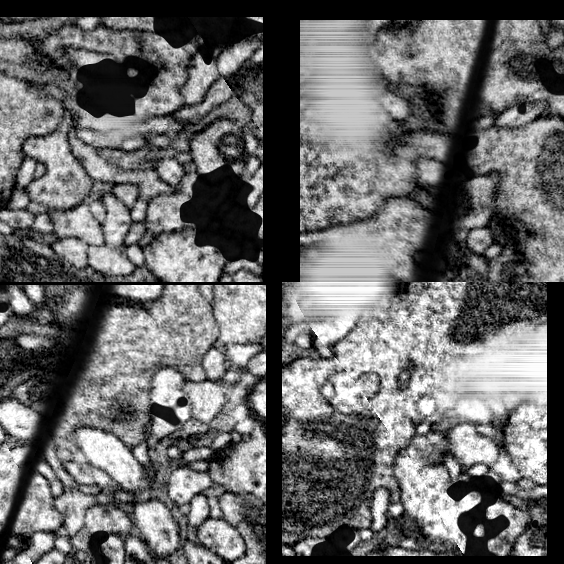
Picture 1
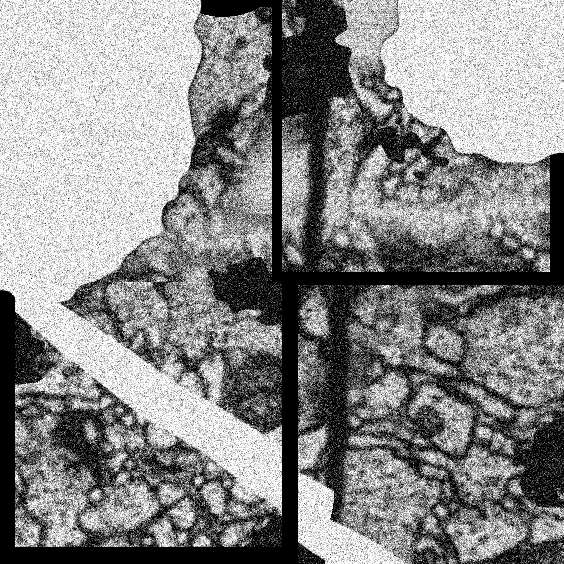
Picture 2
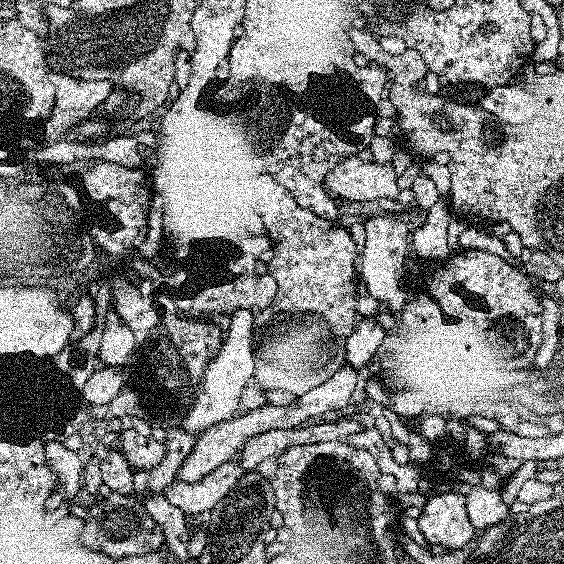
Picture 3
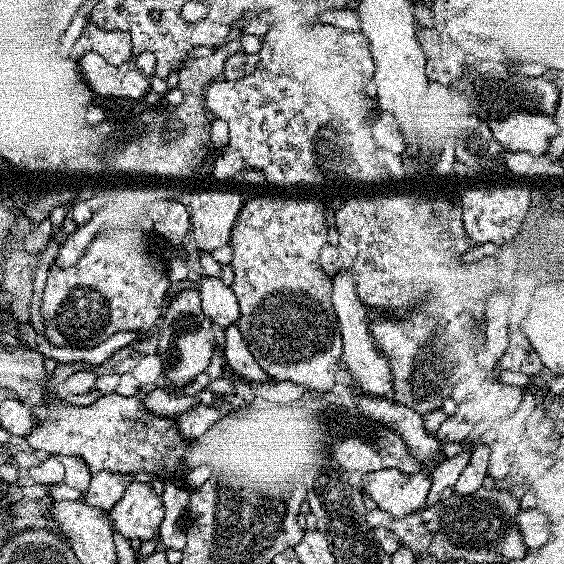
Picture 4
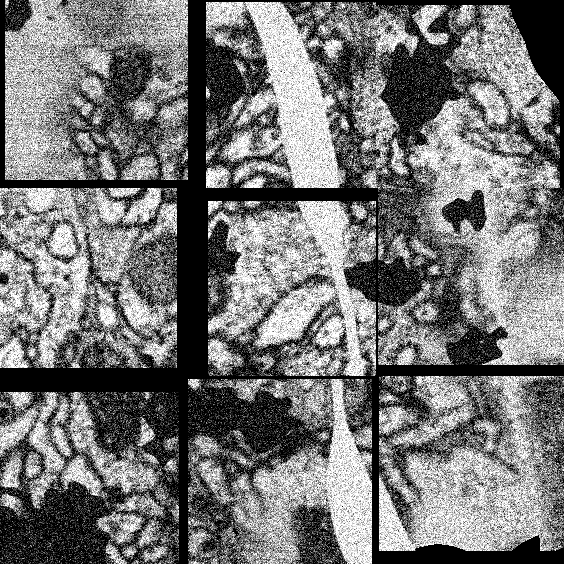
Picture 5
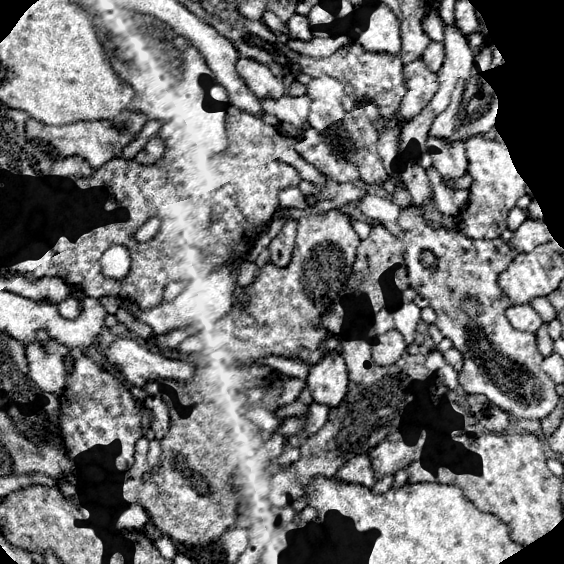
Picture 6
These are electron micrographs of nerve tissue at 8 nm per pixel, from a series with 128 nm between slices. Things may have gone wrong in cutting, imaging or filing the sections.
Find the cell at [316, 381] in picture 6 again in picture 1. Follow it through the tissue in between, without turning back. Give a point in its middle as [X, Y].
[23, 425]

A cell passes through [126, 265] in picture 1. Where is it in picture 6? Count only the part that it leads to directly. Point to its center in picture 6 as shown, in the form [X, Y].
[524, 316]

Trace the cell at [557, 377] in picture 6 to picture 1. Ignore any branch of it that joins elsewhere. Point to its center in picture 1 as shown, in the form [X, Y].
[74, 251]

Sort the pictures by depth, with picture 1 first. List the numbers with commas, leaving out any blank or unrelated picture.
1, 2, 3, 4, 5, 6

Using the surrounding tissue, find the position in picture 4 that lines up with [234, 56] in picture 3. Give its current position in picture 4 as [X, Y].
[377, 109]

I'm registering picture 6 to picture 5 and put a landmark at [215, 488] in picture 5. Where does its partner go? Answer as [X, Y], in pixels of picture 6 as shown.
[253, 71]

